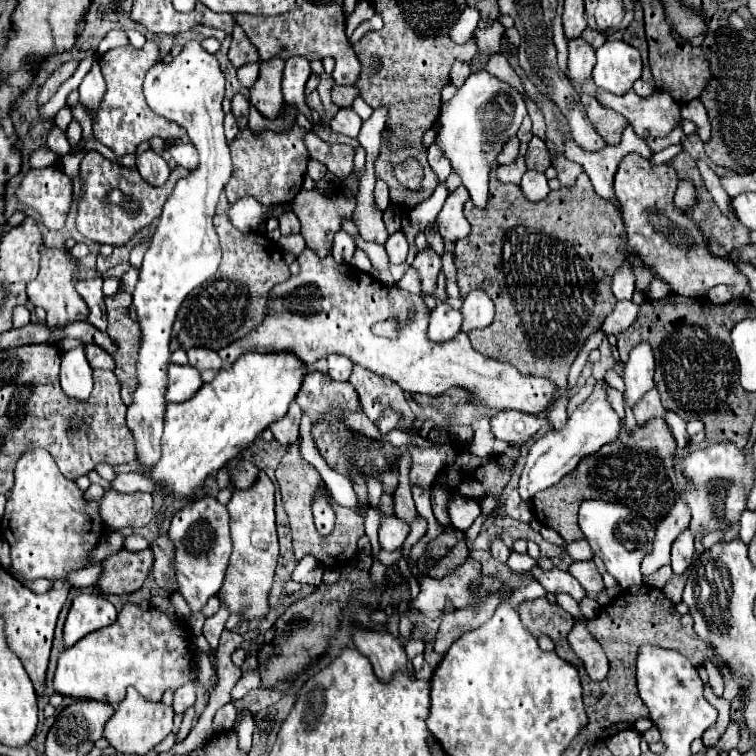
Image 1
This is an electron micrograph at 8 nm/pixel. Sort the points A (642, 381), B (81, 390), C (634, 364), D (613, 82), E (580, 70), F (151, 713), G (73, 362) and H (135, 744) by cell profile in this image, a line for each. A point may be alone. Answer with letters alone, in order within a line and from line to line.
A C
B G
D
E
F H

